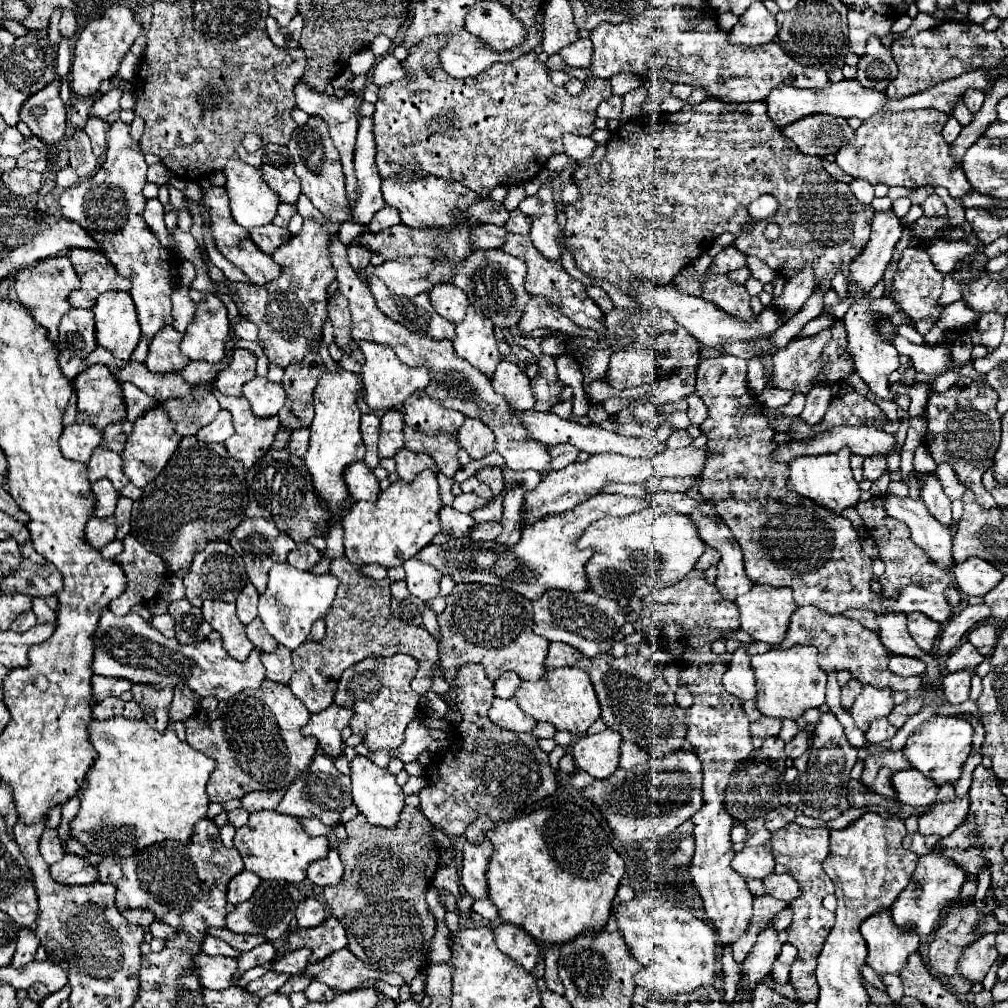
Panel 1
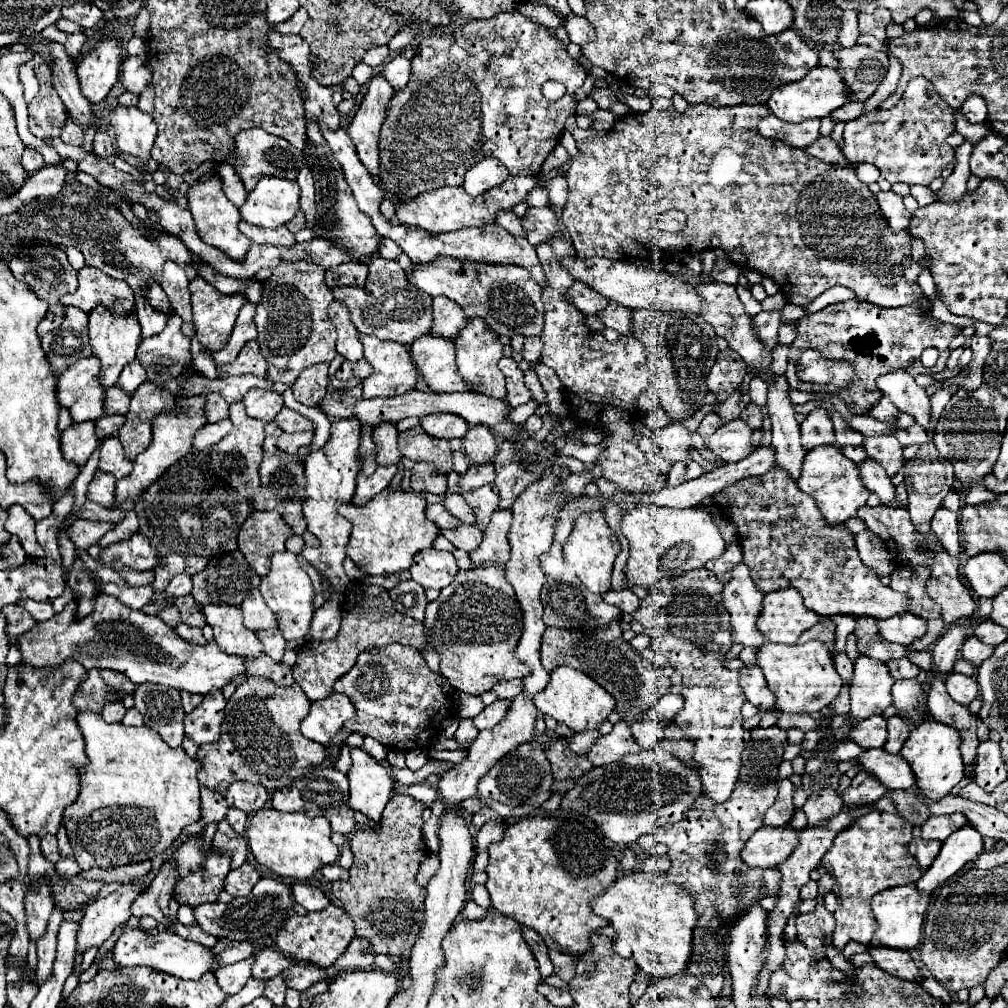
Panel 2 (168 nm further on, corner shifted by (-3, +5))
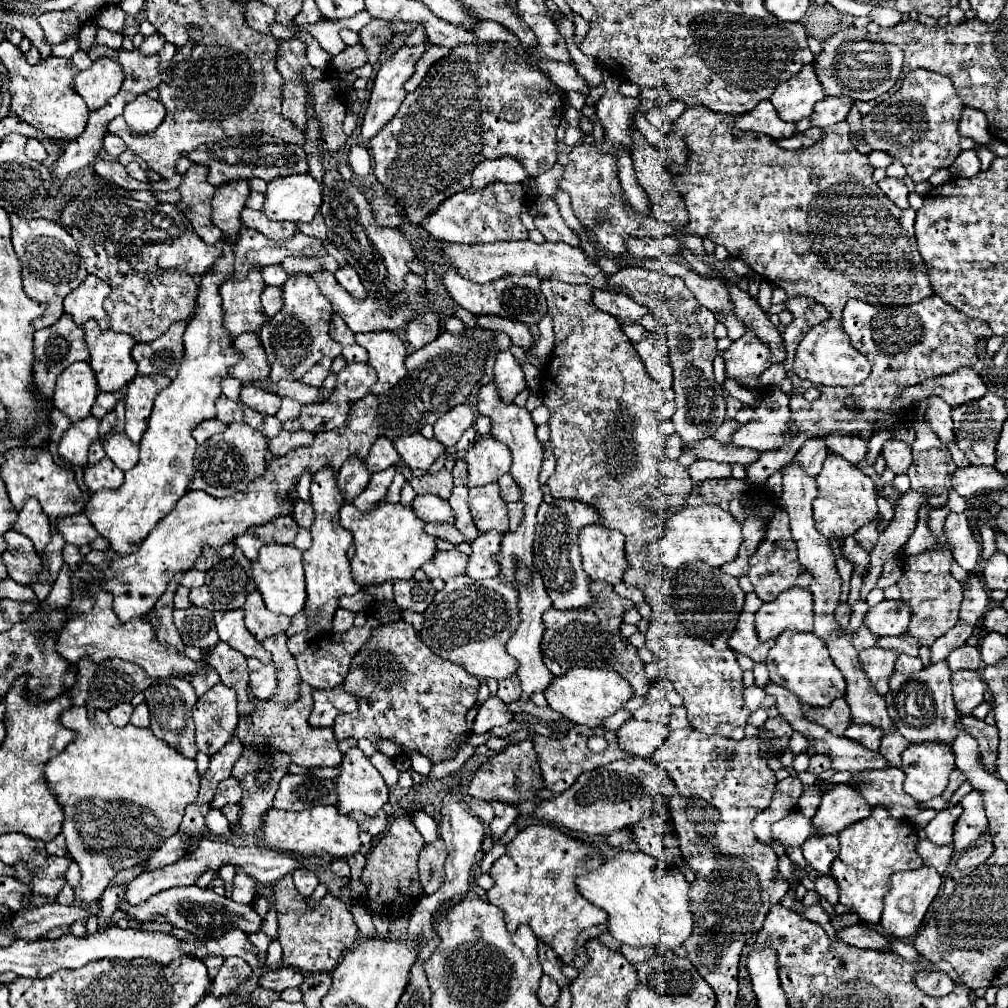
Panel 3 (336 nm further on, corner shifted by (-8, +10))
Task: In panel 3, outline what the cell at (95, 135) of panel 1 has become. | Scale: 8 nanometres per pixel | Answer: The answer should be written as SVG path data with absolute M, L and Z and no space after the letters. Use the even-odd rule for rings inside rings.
M108 134L108 136L104 136L104 150L112 156L120 156L126 150L126 144L118 136Z

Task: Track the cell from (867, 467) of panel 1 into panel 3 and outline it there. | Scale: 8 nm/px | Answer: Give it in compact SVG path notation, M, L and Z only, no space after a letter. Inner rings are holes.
M886 440L882 448L882 456L886 460L886 468L890 468L894 474L906 474L910 462L912 462L912 452L906 442L900 440Z

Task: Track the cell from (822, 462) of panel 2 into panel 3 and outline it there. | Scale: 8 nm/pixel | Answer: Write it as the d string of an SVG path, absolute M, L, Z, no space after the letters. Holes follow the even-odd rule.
M834 452L828 454L820 474L816 476L816 482L818 482L818 496L814 504L814 520L816 520L816 530L826 538L832 536L848 538L878 514L876 486L872 478L860 472L858 468L852 468L852 464L848 464L840 454Z

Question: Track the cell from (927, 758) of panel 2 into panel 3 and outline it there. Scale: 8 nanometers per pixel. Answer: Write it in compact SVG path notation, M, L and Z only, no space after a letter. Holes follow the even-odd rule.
M944 742L910 744L904 750L900 768L906 774L904 792L916 802L928 802L946 790L948 778L956 768L954 750Z

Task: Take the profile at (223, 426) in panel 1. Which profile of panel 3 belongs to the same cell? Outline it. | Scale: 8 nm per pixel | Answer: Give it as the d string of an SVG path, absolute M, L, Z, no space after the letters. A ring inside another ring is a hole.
M218 418L204 420L202 424L198 424L198 426L194 428L194 438L196 438L196 442L198 442L198 444L204 444L204 440L208 440L210 436L220 434L220 432L224 432L224 430L226 430L226 424L224 424L224 422L220 422Z

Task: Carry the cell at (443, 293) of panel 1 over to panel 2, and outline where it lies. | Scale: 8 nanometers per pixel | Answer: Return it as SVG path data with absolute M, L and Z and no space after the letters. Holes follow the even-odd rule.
M435 297L433 299L433 323L431 323L431 333L439 337L455 337L463 327L467 325L463 309L447 299L447 297Z

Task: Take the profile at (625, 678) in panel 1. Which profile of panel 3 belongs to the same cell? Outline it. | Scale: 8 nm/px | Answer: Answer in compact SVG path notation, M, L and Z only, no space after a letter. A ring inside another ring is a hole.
M592 582L590 584L596 604L590 608L576 608L576 610L556 610L544 614L544 638L542 638L542 656L554 676L562 676L572 666L594 666L594 668L608 668L618 672L624 680L630 682L634 696L646 696L652 688L652 680L646 678L644 662L640 660L636 648L620 634L622 616L626 610L636 608L632 600L618 596L610 584Z

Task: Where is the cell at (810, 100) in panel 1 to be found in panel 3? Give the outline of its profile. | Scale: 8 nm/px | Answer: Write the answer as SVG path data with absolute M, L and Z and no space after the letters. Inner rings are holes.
M810 62L796 76L792 76L792 80L778 84L776 92L770 96L770 102L782 120L798 122L802 118L810 118L814 104L824 98L826 92L816 76L814 62Z

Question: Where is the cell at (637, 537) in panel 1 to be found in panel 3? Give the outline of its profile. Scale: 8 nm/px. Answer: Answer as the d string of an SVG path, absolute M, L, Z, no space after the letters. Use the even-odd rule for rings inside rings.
M702 504L702 506L686 506L680 512L672 514L670 518L662 520L666 532L662 538L656 538L648 544L650 558L658 560L666 568L678 568L682 564L700 560L710 566L722 566L726 562L732 562L738 554L738 548L742 544L740 534L740 522L736 518L714 504Z

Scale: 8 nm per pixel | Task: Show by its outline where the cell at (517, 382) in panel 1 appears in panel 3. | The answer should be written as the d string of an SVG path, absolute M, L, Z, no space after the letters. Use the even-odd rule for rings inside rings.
M498 352L494 364L494 380L500 386L500 396L508 402L512 402L526 388L524 372L512 352Z

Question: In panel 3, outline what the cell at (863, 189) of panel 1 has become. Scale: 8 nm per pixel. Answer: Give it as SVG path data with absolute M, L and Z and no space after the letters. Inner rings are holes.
M870 152L868 154L868 162L872 168L888 168L892 158L886 152Z

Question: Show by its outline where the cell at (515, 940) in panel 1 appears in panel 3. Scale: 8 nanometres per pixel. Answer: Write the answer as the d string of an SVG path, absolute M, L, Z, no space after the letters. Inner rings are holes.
M538 942L538 958L540 958L540 964L542 964L544 974L552 976L558 984L568 984L568 978L560 972L560 960L558 960L558 956L544 942Z

